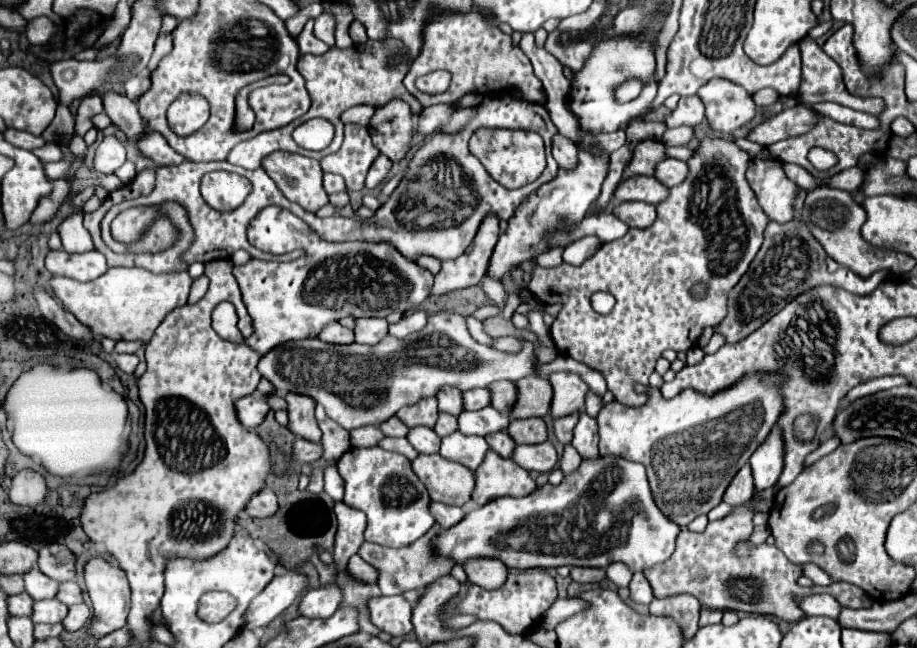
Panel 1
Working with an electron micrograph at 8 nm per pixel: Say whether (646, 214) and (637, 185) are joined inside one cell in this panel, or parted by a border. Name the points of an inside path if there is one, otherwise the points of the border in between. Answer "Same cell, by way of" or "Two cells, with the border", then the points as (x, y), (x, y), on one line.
Two cells, with the border (616, 204), (633, 203), (633, 201), (642, 201), (647, 202), (648, 204), (656, 205)

